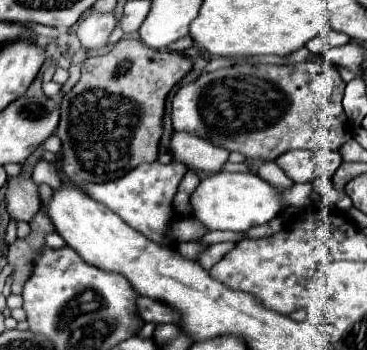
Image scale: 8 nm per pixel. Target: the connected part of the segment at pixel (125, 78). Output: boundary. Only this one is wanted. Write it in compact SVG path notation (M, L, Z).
M120 40L108 54L86 58L82 62L82 76L76 86L64 94L60 108L62 118L58 124L58 138L62 140L62 172L74 184L102 184L126 176L130 170L144 162L158 160L158 142L162 136L164 102L172 86L188 74L192 62L180 52L150 50L140 40Z

